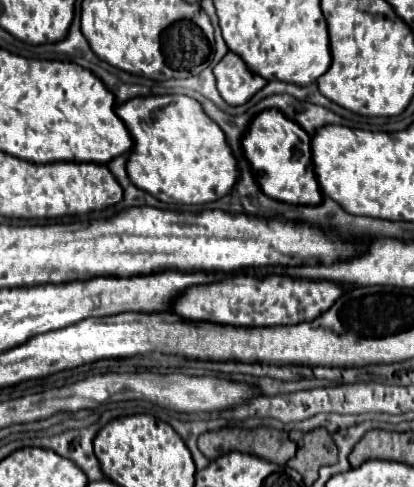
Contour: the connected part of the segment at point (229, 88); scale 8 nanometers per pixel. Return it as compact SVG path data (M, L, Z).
M228 51L212 71L216 77L216 87L228 105L246 103L266 85L266 79L252 73L246 63L232 51Z

